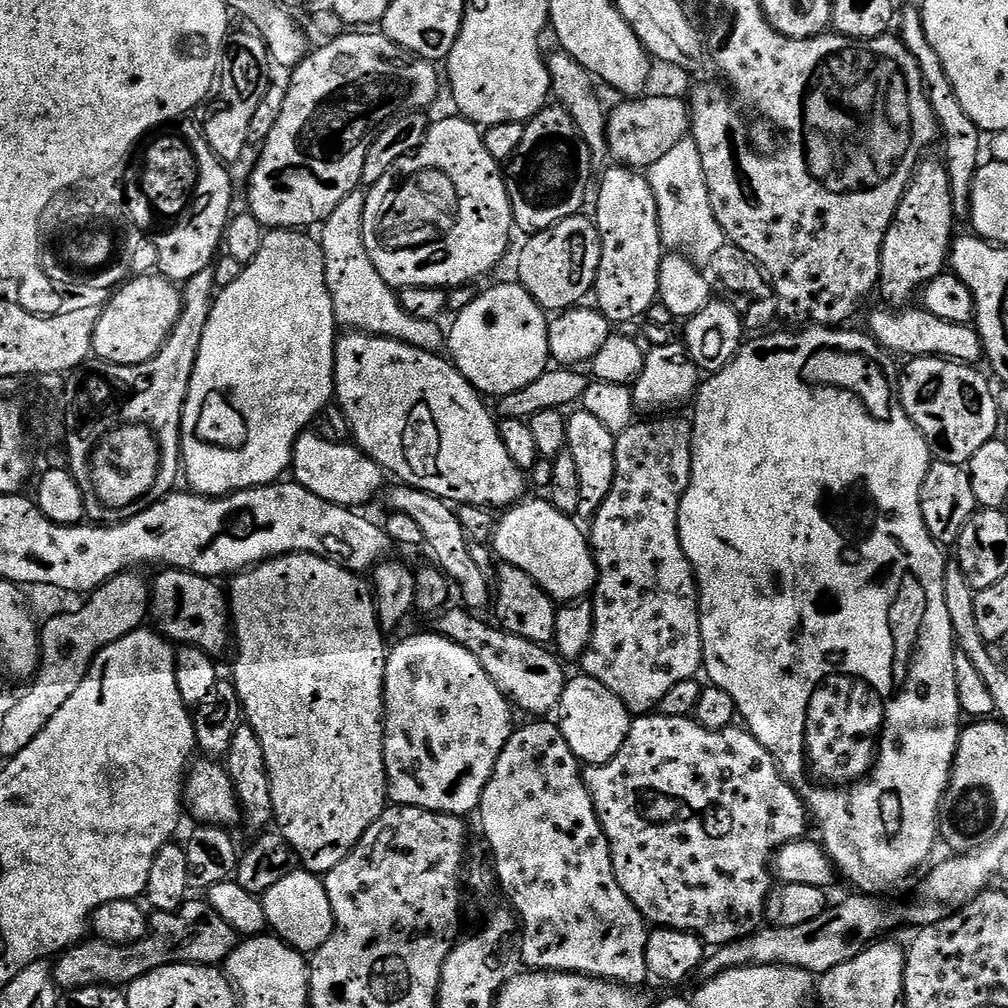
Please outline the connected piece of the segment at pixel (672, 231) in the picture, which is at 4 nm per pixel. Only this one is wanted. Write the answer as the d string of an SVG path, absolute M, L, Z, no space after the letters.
M690 138L678 142L674 150L662 154L654 166L646 169L646 175L650 190L654 190L660 237L665 249L679 250L697 266L707 265L726 241L722 226L718 226L710 206L706 174L702 174L702 158L698 155L698 142Z

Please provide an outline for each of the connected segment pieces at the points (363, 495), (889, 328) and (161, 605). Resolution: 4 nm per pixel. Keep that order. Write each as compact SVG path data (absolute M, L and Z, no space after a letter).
M312 430L302 433L296 440L290 472L291 475L296 475L293 476L295 483L318 494L318 498L353 510L363 509L363 504L370 503L376 495L377 499L385 487L386 479L386 473L380 464L370 459L355 443L337 442Z
M909 306L903 310L883 310L876 312L868 320L867 331L881 349L901 352L904 358L918 356L938 356L941 360L954 360L957 364L976 366L985 359L984 344L980 333L972 324L942 322L934 314L924 311L920 306Z
M164 570L164 573L150 584L150 616L153 621L156 619L155 627L177 645L200 648L209 656L220 658L220 655L230 648L230 600L225 589L223 592L216 584L219 583L215 579L193 572Z

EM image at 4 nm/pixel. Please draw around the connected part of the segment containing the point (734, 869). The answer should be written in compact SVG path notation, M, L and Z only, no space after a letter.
M640 714L633 719L632 729L628 732L622 750L618 750L618 754L614 754L610 762L585 767L583 774L584 784L592 795L594 810L612 851L612 865L618 878L618 886L626 890L630 902L638 906L649 925L693 932L705 945L719 946L751 936L765 923L764 908L774 887L774 872L770 865L779 848L805 835L804 823L809 823L810 813L800 796L788 785L788 779L780 773L780 767L776 765L776 760L766 750L766 746L762 746L762 742L758 742L758 738L754 738L751 732L740 726L723 728L720 732L710 730L692 716Z

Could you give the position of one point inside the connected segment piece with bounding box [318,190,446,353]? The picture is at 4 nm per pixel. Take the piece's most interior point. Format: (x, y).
(363, 301)

